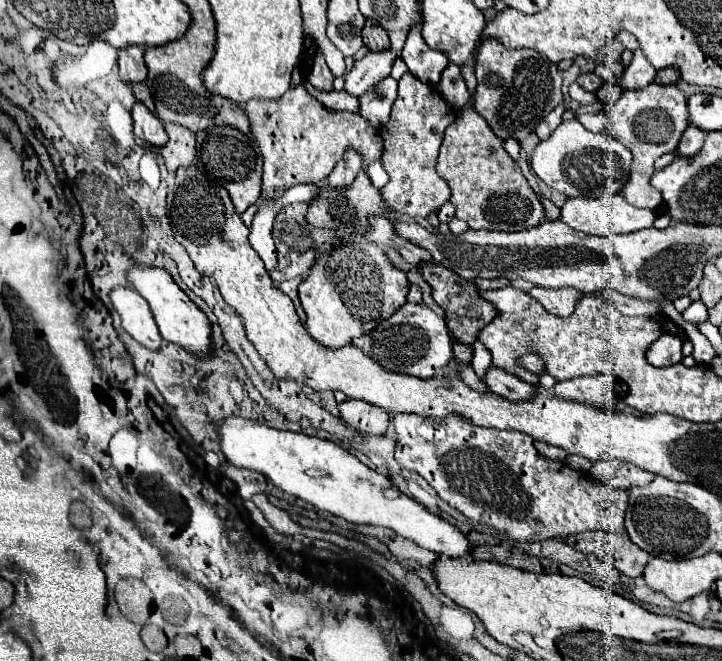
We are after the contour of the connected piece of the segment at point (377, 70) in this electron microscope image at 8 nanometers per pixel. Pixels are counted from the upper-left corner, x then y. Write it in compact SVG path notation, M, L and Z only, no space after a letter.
M384 49L382 53L376 53L376 51L366 53L360 61L354 63L352 71L344 75L346 91L356 97L366 93L366 89L374 87L378 81L382 81L382 77L390 75L390 69L396 57L398 55L392 49Z

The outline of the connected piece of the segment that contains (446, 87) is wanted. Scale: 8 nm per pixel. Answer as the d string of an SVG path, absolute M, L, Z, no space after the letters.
M452 63L444 69L438 89L446 97L446 101L450 101L450 105L454 105L454 109L464 109L464 105L470 97L468 89L466 89L466 81L462 77L462 69Z

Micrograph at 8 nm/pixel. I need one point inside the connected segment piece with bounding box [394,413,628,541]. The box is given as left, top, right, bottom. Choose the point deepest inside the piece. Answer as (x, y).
(496, 477)

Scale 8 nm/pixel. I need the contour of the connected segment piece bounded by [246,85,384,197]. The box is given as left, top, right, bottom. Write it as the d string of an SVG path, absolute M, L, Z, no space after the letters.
M302 85L290 89L274 101L248 101L246 113L252 123L252 135L256 137L262 153L262 193L268 197L278 197L278 193L282 193L282 189L288 189L290 185L318 183L326 179L336 161L340 161L346 147L358 149L358 153L362 153L364 167L382 156L382 138L365 119L349 111L328 111L322 103L312 99Z

